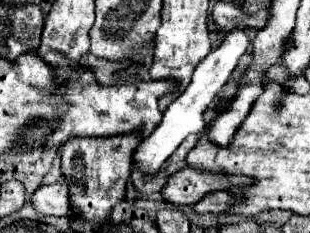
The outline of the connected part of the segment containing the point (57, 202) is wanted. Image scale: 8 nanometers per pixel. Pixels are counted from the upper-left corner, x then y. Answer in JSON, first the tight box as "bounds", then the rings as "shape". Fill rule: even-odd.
{"bounds":[33,182,73,216],"shape":[[[67,182],[41,186],[33,194],[33,206],[41,216],[69,216],[73,212]]]}

